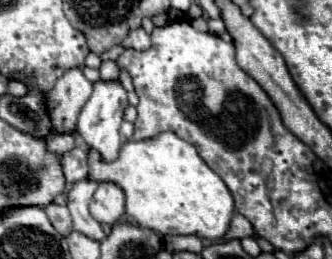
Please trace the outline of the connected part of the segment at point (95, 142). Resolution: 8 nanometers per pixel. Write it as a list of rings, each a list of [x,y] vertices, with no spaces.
[[[97,80],[93,84],[93,94],[87,100],[87,104],[83,106],[81,114],[79,114],[79,122],[77,122],[77,132],[81,134],[81,138],[87,142],[89,148],[95,148],[107,162],[111,162],[113,158],[117,158],[119,148],[121,148],[121,134],[119,134],[119,126],[123,122],[123,114],[125,108],[129,106],[127,102],[127,90],[123,88],[123,84],[119,80]]]

